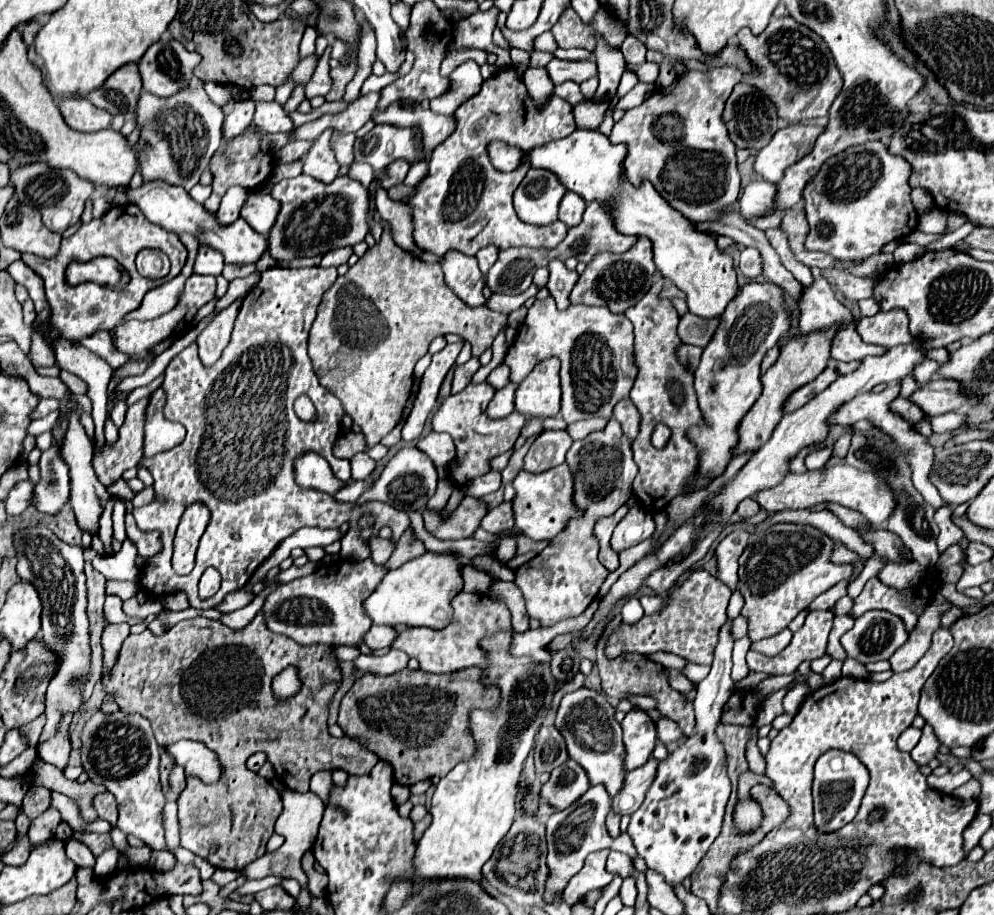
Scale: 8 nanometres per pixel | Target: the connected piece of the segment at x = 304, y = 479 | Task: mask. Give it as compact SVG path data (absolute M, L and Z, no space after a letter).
M306 452L306 456L300 456L294 468L296 468L296 480L304 488L314 488L334 496L338 490L346 486L346 482L334 476L330 464L326 464L326 458L318 456L316 452Z

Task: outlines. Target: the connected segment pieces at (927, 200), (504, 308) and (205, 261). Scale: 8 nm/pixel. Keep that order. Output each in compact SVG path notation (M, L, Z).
M920 187L913 188L911 191L911 200L916 212L922 215L923 213L933 206L934 199L932 195L925 194L926 190Z
M532 284L522 296L506 296L506 294L492 294L488 300L486 300L486 306L494 312L502 312L502 314L510 314L512 310L520 308L530 296L536 296L538 294L538 286Z
M200 244L200 250L198 250L198 256L196 256L196 264L194 264L194 272L218 276L222 272L222 268L224 268L222 254Z

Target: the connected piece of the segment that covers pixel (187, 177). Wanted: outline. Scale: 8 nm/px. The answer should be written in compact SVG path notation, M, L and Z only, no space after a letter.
M194 78L194 84L190 84L190 92L178 92L178 96L170 96L170 98L158 98L158 96L152 96L152 94L144 92L144 94L140 96L140 100L138 100L136 118L138 118L138 126L142 126L142 136L140 136L138 146L140 146L142 142L148 142L148 144L150 144L150 150L140 154L140 174L142 174L142 178L144 178L146 182L150 182L150 180L164 180L164 182L174 184L174 186L184 186L186 190L190 190L192 186L196 186L196 184L198 184L198 180L200 180L200 176L202 176L202 172L208 168L212 154L218 150L218 146L220 146L220 142L222 142L222 132L220 132L220 128L222 128L222 122L224 122L222 108L220 108L220 106L216 106L216 104L212 104L212 102L210 102L210 98L206 96L206 92L202 92L202 80Z

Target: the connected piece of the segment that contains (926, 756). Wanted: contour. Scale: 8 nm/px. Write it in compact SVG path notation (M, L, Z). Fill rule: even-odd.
M926 724L926 726L922 728L922 738L920 738L920 742L916 744L916 748L914 748L910 754L912 754L912 758L914 758L916 764L928 764L930 760L936 758L938 750L940 750L940 740L938 740L938 736L934 734L932 726Z

